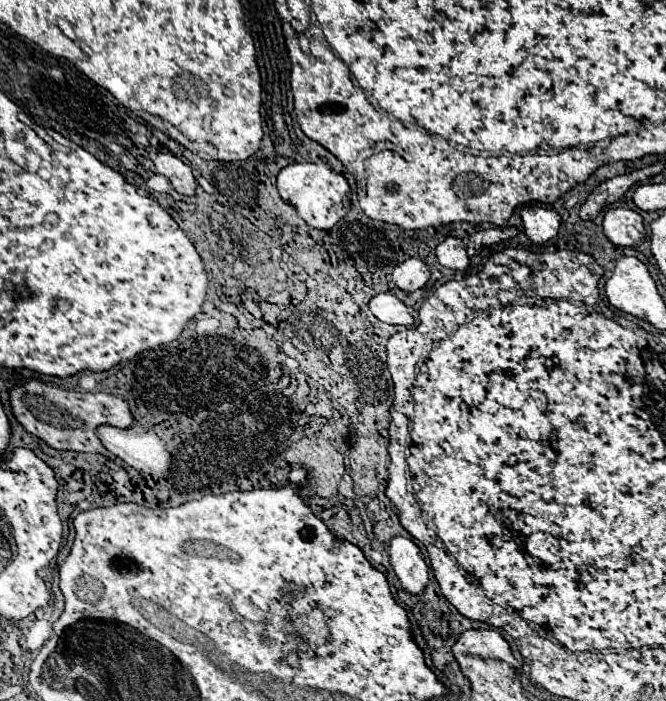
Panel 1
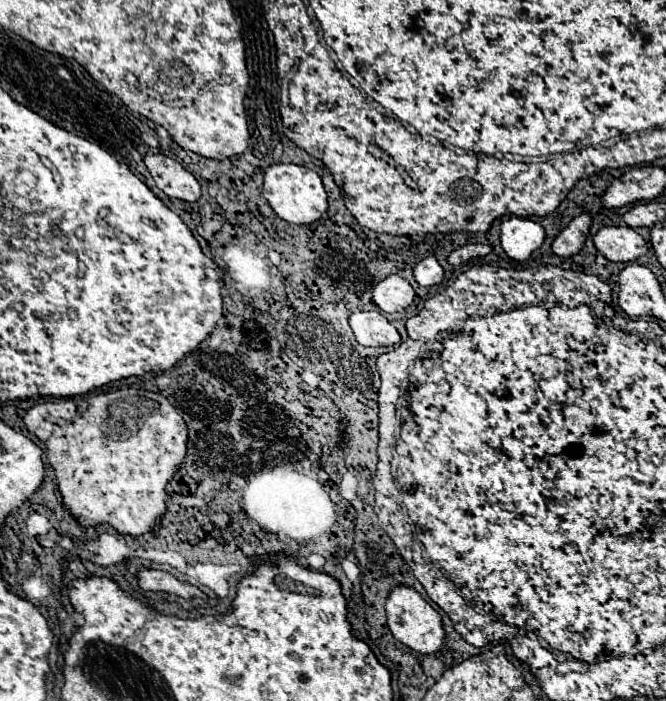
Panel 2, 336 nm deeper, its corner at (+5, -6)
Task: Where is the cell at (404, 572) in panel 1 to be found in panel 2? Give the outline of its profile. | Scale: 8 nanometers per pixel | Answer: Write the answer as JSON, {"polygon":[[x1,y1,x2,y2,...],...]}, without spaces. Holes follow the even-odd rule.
{"polygon":[[408,586,394,588,386,600,386,616,388,616,388,628,390,628,392,636,396,640,400,640,404,646,412,648,414,652,432,656,432,654,438,654,440,650,444,650,446,634,444,634,442,618,428,602,424,602,424,598,416,590,410,590]]}

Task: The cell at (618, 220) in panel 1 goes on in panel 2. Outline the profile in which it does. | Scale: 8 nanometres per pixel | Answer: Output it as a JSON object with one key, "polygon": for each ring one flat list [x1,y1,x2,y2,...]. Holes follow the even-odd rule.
{"polygon":[[604,226,594,236,594,246,598,252,612,262,632,262,648,252,644,238,632,228]]}

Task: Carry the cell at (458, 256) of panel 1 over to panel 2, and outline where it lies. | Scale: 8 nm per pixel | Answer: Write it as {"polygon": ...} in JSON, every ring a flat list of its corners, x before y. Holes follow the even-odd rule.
{"polygon":[[428,256,428,258,424,258,422,262,418,262,414,266,414,280,420,286,440,284,442,278,444,278,444,270,442,270,442,266,438,264,438,260,434,256]]}

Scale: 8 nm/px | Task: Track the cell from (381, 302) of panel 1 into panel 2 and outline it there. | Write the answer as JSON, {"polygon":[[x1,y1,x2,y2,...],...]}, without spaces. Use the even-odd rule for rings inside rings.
{"polygon":[[354,312,348,324,362,346,396,346,400,344,398,330,380,312]]}

